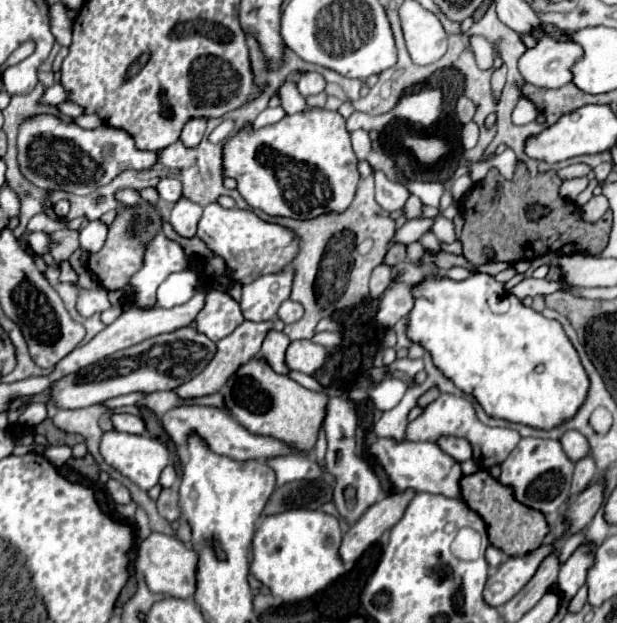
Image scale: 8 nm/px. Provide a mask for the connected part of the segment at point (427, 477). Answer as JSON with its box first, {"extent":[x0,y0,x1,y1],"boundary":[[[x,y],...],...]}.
{"extent":[365,431,463,497],"boundary":[[[371,431],[365,435],[365,443],[369,447],[369,453],[375,455],[377,461],[385,467],[397,491],[415,489],[427,493],[441,493],[445,497],[461,497],[461,479],[463,479],[461,463],[455,461],[445,451],[441,451],[437,443],[413,443],[413,441],[393,443],[391,439],[377,439]]]}

